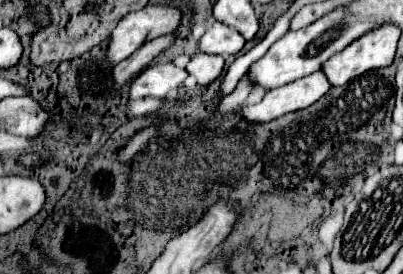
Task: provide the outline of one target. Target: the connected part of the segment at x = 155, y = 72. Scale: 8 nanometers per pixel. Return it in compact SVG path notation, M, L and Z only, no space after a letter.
M154 63L134 79L130 87L130 99L158 97L163 105L164 100L182 85L184 79L186 71L174 63Z

